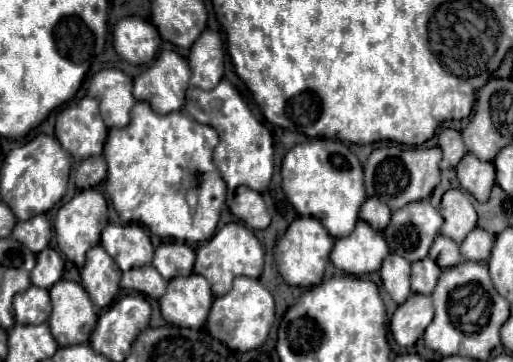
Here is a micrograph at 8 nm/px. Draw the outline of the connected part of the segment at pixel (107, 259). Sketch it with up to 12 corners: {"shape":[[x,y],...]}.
{"shape":[[93,246],[81,284],[93,304],[109,306],[121,270],[103,246]]}

